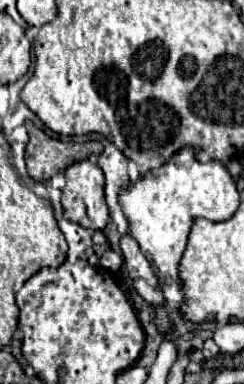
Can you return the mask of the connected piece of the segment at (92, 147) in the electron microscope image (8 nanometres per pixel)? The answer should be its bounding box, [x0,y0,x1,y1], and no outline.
[26,120,100,182]

